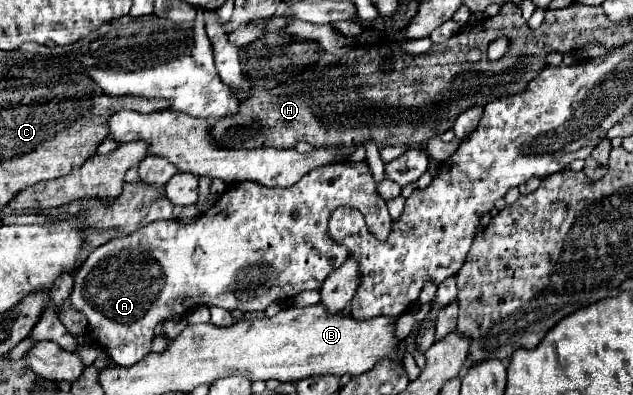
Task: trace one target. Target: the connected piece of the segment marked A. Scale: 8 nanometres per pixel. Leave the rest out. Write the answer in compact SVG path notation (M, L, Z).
M340 162L340 164L334 164L334 166L322 166L322 168L314 168L312 172L308 172L300 182L296 182L294 186L290 188L266 188L258 182L240 182L236 186L232 186L226 194L222 194L222 198L208 210L204 212L202 216L198 216L196 222L192 224L178 224L178 220L162 220L162 222L152 222L152 224L146 224L142 226L138 232L130 234L130 236L118 236L118 238L112 238L108 240L106 244L98 246L84 262L84 266L78 270L78 274L74 276L74 290L70 294L70 300L72 300L72 306L76 310L80 310L86 318L88 318L88 324L90 324L90 336L94 338L94 342L98 346L102 346L114 360L114 364L118 366L132 366L136 364L138 360L142 360L148 352L150 352L150 344L152 344L152 338L154 338L154 328L168 320L168 318L178 318L178 316L184 316L184 312L188 314L192 308L196 306L220 306L220 308L226 308L226 310L240 310L240 312L254 312L254 310L264 310L266 306L270 306L272 302L282 302L282 300L288 300L288 298L294 298L298 292L302 290L318 290L322 288L326 276L336 270L338 266L342 266L342 262L346 262L348 258L348 248L334 242L328 234L328 220L330 220L330 214L338 208L338 206L350 206L350 208L356 208L362 212L364 220L366 220L366 226L370 230L370 234L374 234L378 240L386 240L386 236L390 234L390 228L392 228L392 218L388 214L388 208L386 208L386 202L378 196L376 192L376 182L372 178L372 172L368 168L366 162Z

